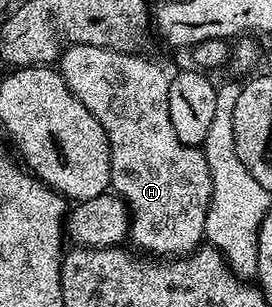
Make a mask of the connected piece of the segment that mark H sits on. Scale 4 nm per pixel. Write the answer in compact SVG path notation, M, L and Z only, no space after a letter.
M70 45L59 58L59 72L75 99L99 119L99 127L103 127L107 135L111 159L109 183L112 192L124 199L129 208L128 240L134 241L138 250L146 249L141 250L146 254L161 259L181 259L194 252L205 237L211 173L207 171L204 148L179 143L179 135L175 135L175 127L171 127L171 111L167 107L170 74L141 56L94 45Z

